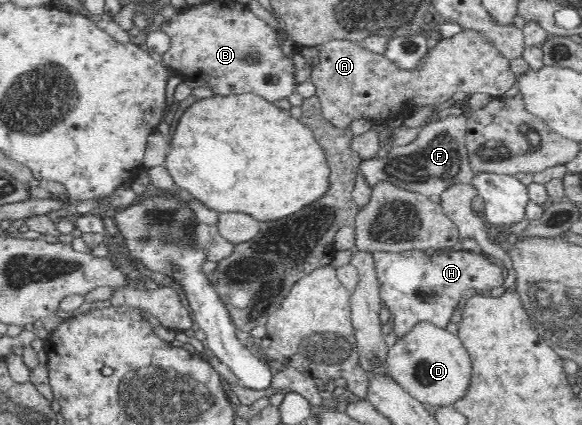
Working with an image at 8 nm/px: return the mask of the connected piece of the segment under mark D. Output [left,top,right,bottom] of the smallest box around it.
[384,320,470,407]

